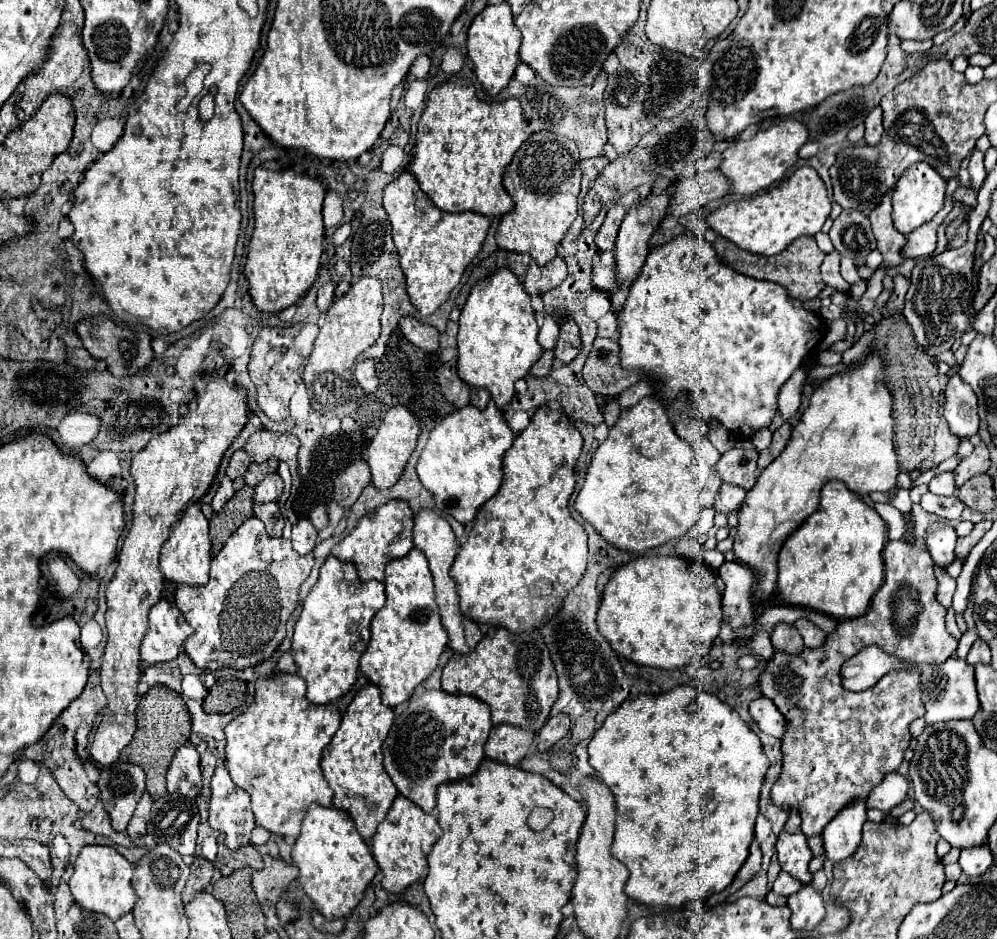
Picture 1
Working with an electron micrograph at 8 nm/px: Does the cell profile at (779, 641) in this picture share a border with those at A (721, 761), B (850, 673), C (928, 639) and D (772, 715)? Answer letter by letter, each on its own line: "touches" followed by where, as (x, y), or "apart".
A: apart
B: apart
C: touches (790, 653)
D: apart

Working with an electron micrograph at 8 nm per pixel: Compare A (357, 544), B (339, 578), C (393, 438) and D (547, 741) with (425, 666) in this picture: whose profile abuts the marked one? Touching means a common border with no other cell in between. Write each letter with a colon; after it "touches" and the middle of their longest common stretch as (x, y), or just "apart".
A: touches (391, 560)
B: touches (370, 627)
C: apart
D: apart

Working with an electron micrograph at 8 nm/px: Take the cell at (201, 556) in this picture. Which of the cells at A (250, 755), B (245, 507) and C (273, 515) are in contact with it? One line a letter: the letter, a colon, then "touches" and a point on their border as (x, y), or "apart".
A: apart
B: touches (210, 539)
C: apart

